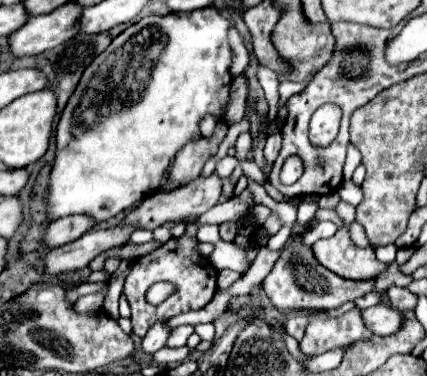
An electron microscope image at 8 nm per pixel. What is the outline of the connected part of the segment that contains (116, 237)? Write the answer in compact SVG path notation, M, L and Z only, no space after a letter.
M130 226L116 228L94 228L86 232L76 244L66 244L64 248L50 250L46 254L46 274L58 276L66 272L78 272L88 268L88 264L108 248L124 246L134 230Z

